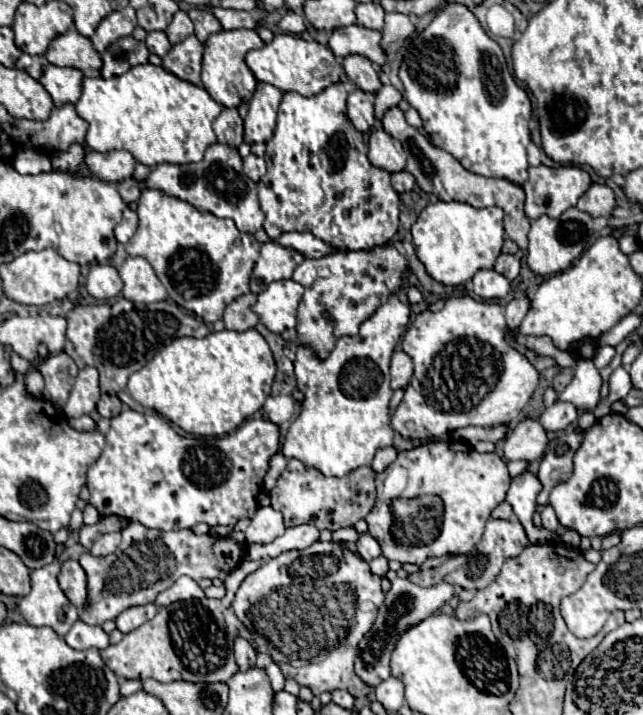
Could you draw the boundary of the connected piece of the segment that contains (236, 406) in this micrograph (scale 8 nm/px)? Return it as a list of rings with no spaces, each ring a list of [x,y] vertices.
[[[255,330],[245,332],[211,332],[205,338],[177,338],[165,346],[153,360],[129,378],[127,390],[133,400],[145,408],[157,410],[161,416],[195,436],[223,436],[235,430],[243,420],[253,416],[271,394],[275,378],[275,360],[267,340]]]

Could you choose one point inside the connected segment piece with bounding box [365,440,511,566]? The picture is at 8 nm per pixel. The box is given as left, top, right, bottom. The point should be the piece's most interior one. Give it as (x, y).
(471, 485)

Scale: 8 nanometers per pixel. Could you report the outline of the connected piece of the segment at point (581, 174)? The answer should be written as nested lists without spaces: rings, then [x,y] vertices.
[[[537,166],[537,168],[529,168],[529,180],[523,184],[523,190],[527,194],[525,200],[525,214],[527,218],[535,220],[543,214],[557,218],[561,216],[567,208],[575,206],[579,196],[591,186],[591,178],[585,170],[577,168],[577,166],[557,166],[557,168],[547,168],[547,166]]]

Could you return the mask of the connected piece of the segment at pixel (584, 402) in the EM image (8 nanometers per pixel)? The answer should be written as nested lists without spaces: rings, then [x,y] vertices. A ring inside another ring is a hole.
[[[577,360],[575,376],[571,384],[565,388],[565,392],[559,394],[559,400],[571,402],[577,410],[593,410],[599,402],[599,390],[601,390],[601,376],[591,360]]]

